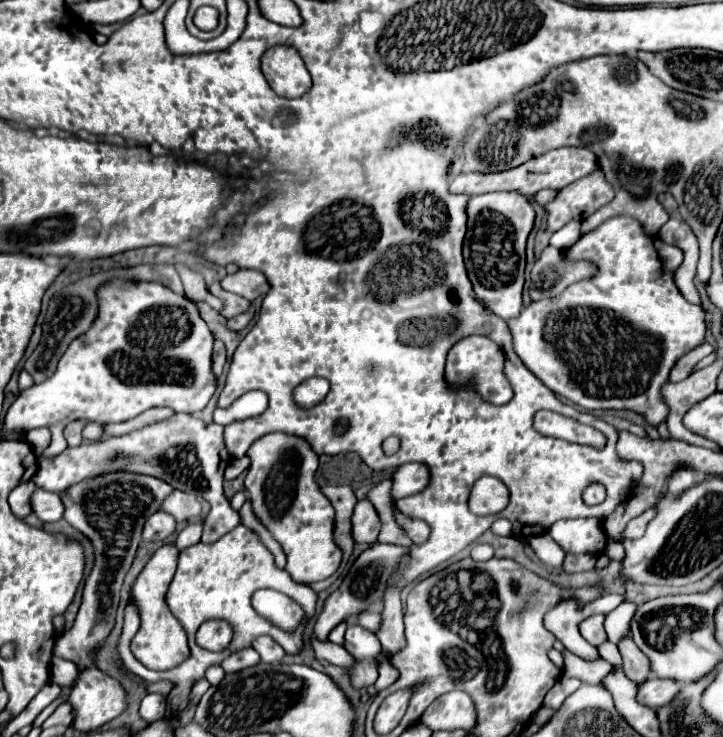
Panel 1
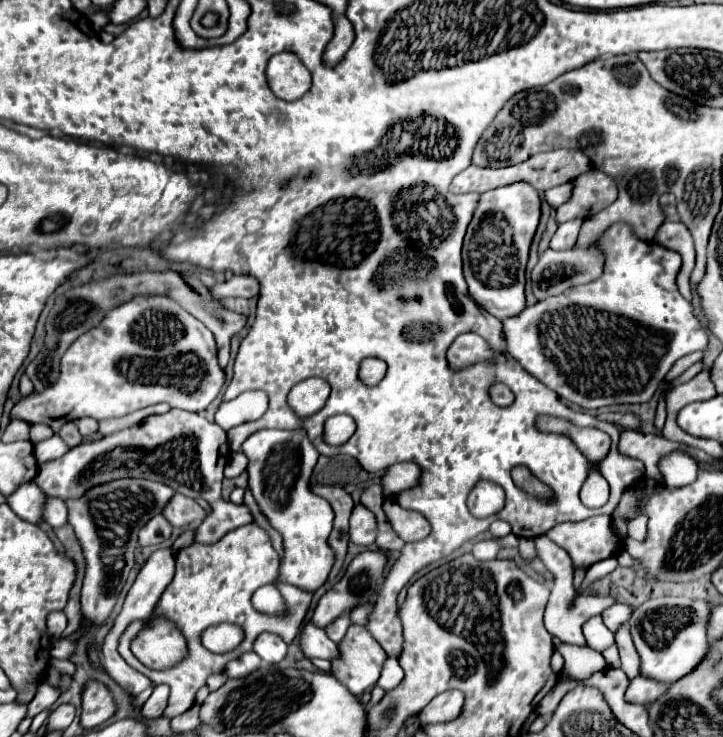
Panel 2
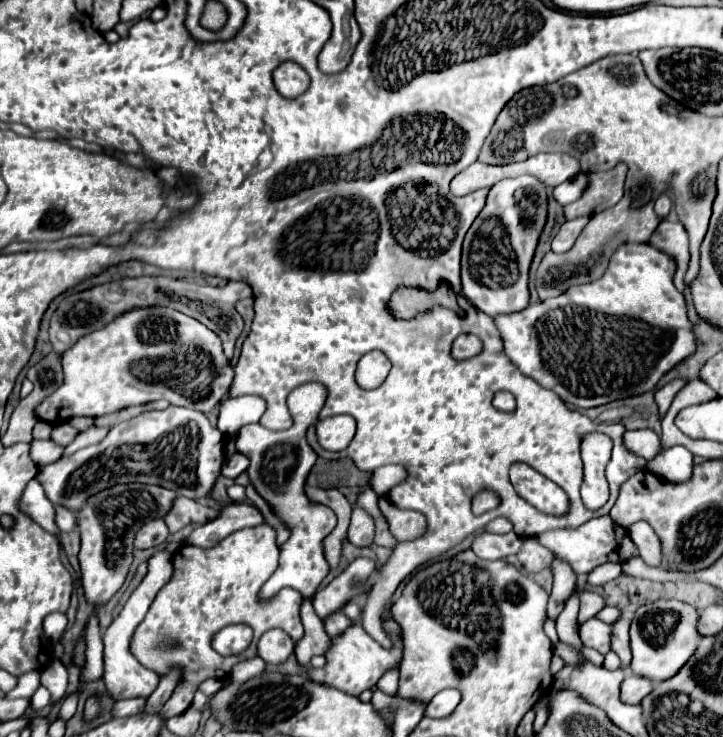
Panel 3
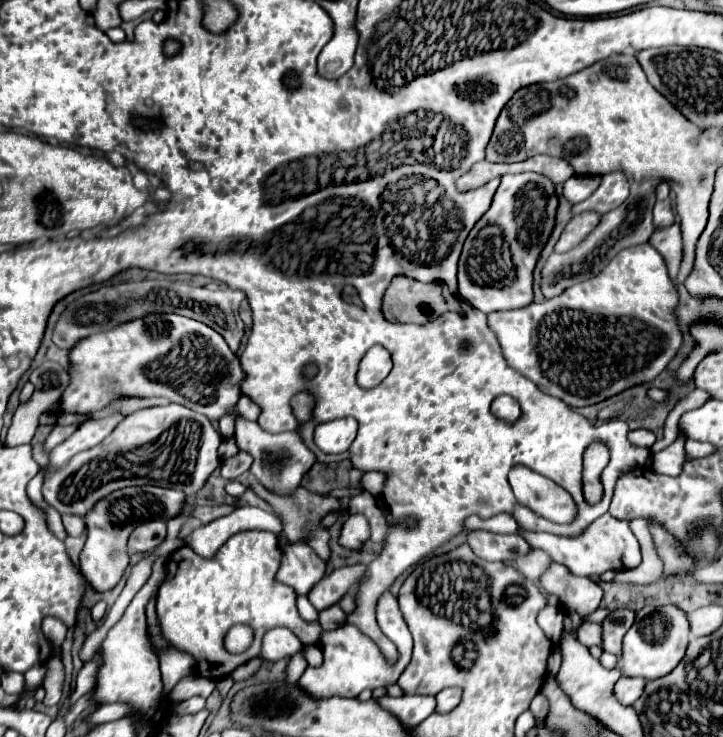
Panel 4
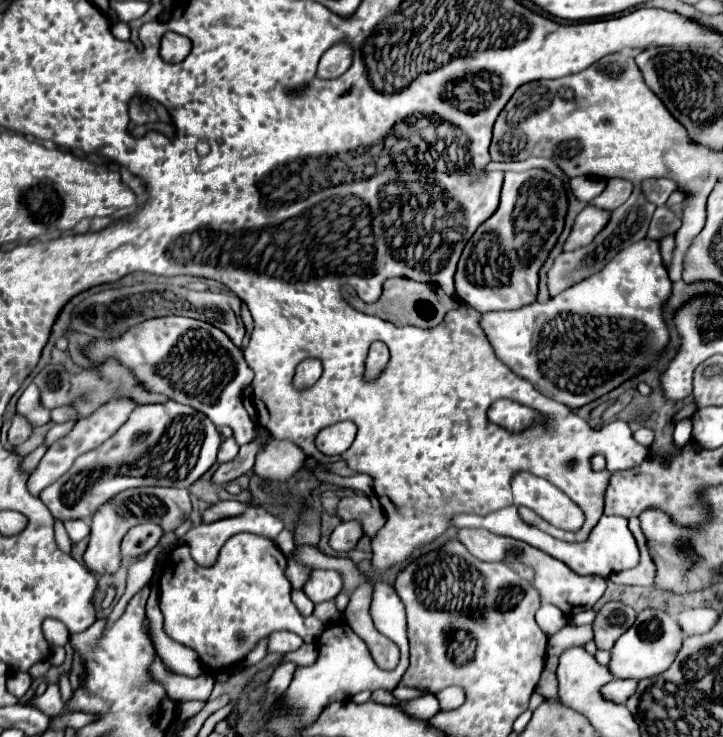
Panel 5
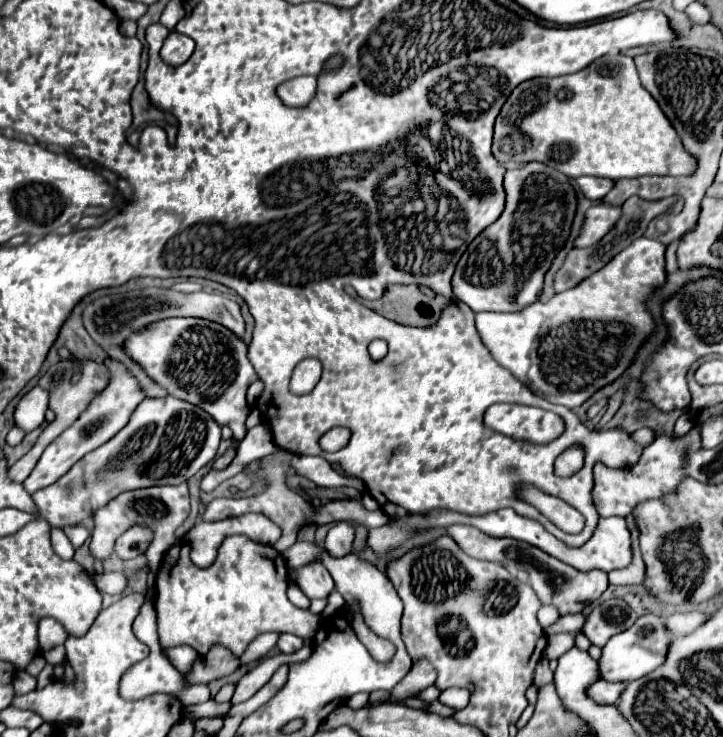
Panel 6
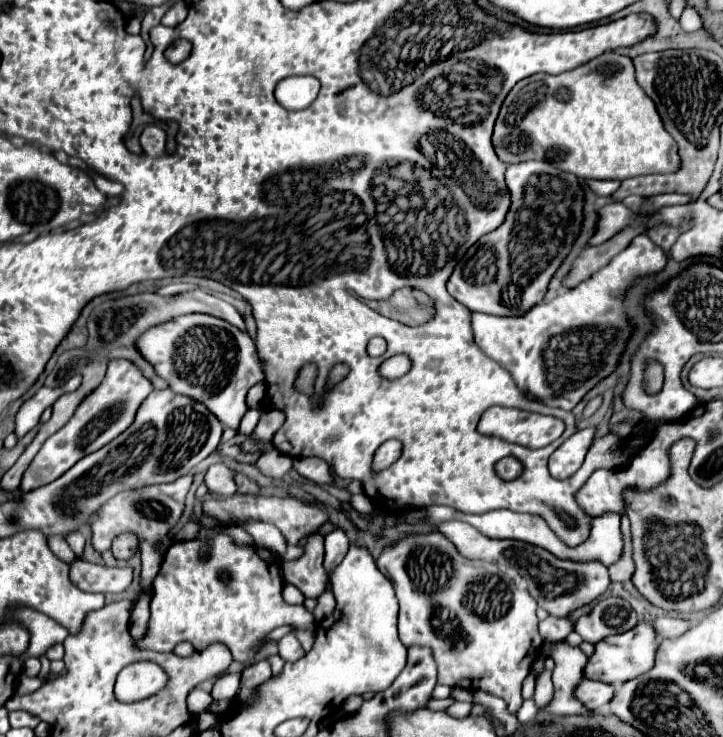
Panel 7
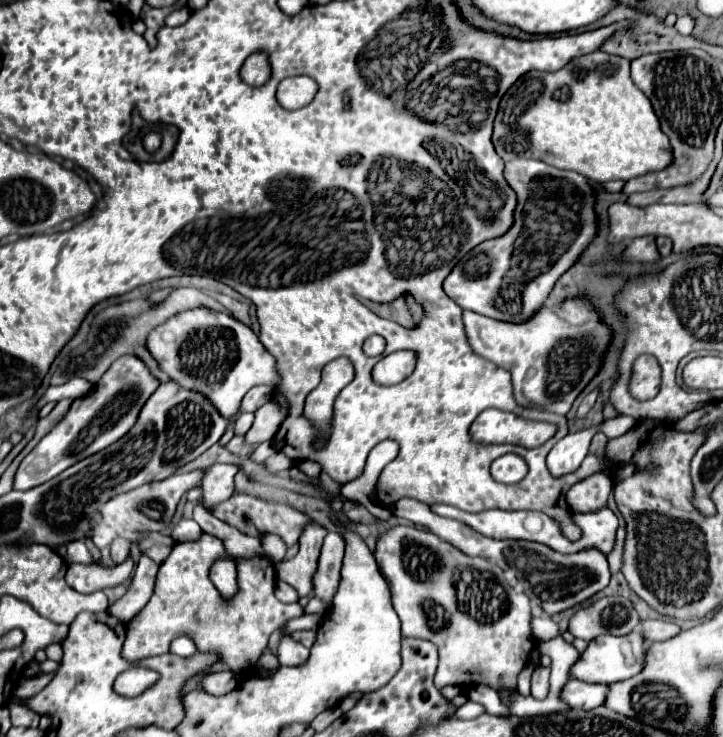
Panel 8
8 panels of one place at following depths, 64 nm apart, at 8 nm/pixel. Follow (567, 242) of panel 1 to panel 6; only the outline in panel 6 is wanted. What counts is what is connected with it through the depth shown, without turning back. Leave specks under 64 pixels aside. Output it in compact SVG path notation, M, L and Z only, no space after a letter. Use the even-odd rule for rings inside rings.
M610 204L592 206L586 212L586 222L584 222L580 238L576 240L576 246L586 248L600 242L602 236L606 236L616 226L620 216L622 216L622 208L618 206L610 206Z

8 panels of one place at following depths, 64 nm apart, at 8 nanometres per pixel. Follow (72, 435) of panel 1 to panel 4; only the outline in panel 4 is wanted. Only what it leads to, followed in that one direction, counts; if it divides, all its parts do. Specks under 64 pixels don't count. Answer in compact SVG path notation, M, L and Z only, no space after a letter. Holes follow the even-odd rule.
M56 424L54 426L54 430L50 432L50 436L46 438L46 444L44 444L44 450L52 450L56 444L60 444L60 442L64 442L68 436L71 436L75 430L76 425L59 425Z

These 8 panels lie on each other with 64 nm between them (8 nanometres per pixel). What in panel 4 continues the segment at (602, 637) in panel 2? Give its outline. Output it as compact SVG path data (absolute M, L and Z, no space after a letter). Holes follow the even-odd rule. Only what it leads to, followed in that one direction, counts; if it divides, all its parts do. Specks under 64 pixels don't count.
M582 622L582 626L576 630L576 638L584 646L592 646L592 644L598 644L600 646L600 624Z

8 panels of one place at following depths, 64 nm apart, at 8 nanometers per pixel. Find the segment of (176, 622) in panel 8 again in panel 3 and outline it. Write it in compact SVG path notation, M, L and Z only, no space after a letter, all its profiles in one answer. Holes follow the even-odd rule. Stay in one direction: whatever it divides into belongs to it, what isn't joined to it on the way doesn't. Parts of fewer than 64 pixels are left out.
M254 526L254 528L242 528L234 534L230 534L228 538L224 538L218 546L210 548L210 550L202 550L202 548L194 548L194 546L186 544L180 547L172 558L174 572L169 582L158 592L153 606L150 608L150 616L138 626L136 632L136 646L138 646L138 656L146 668L164 674L170 666L182 666L184 674L176 686L176 692L172 694L172 698L164 704L162 708L162 718L172 718L182 714L194 696L196 686L206 680L206 678L218 678L222 680L224 676L228 676L228 672L234 668L234 664L238 664L240 660L248 660L252 656L258 656L256 652L256 644L260 640L260 634L270 630L270 628L282 628L286 630L296 642L300 638L304 638L304 626L300 622L300 602L302 596L300 592L296 592L294 588L282 588L280 590L280 598L270 598L270 600L262 600L260 588L264 586L264 582L272 576L272 572L278 568L278 546L276 546L276 530L270 526ZM228 624L248 624L250 628L254 628L254 640L252 646L248 650L244 650L242 654L236 656L222 656L212 648L212 638L218 634L218 630L226 628Z

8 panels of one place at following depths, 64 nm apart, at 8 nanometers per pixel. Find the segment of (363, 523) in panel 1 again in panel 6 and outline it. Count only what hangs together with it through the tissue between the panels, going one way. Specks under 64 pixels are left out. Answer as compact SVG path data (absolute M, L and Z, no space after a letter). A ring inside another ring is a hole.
M336 522L326 536L326 552L332 558L342 558L352 550L354 540L354 528L346 522Z

